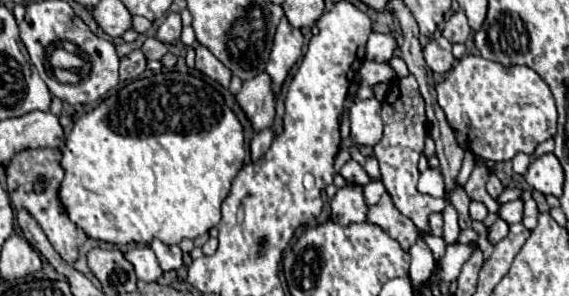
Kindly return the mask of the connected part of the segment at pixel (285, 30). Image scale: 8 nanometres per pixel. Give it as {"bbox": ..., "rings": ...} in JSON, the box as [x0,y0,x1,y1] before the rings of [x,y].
{"bbox":[267,18,303,96],"rings":[[[285,18],[277,26],[271,58],[267,64],[267,74],[271,78],[273,94],[277,96],[291,66],[303,56],[303,34],[299,28],[293,28]]]}

